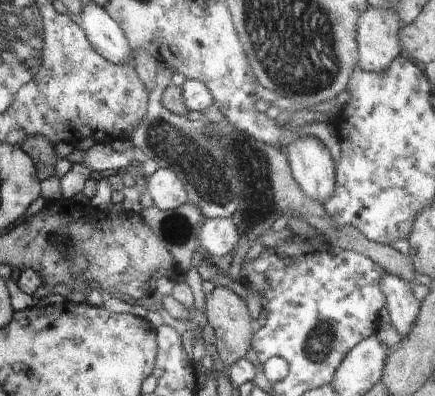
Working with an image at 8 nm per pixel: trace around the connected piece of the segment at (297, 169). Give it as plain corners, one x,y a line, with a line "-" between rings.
301,135
283,148
292,176
314,200
323,202
334,190
335,164
322,140

